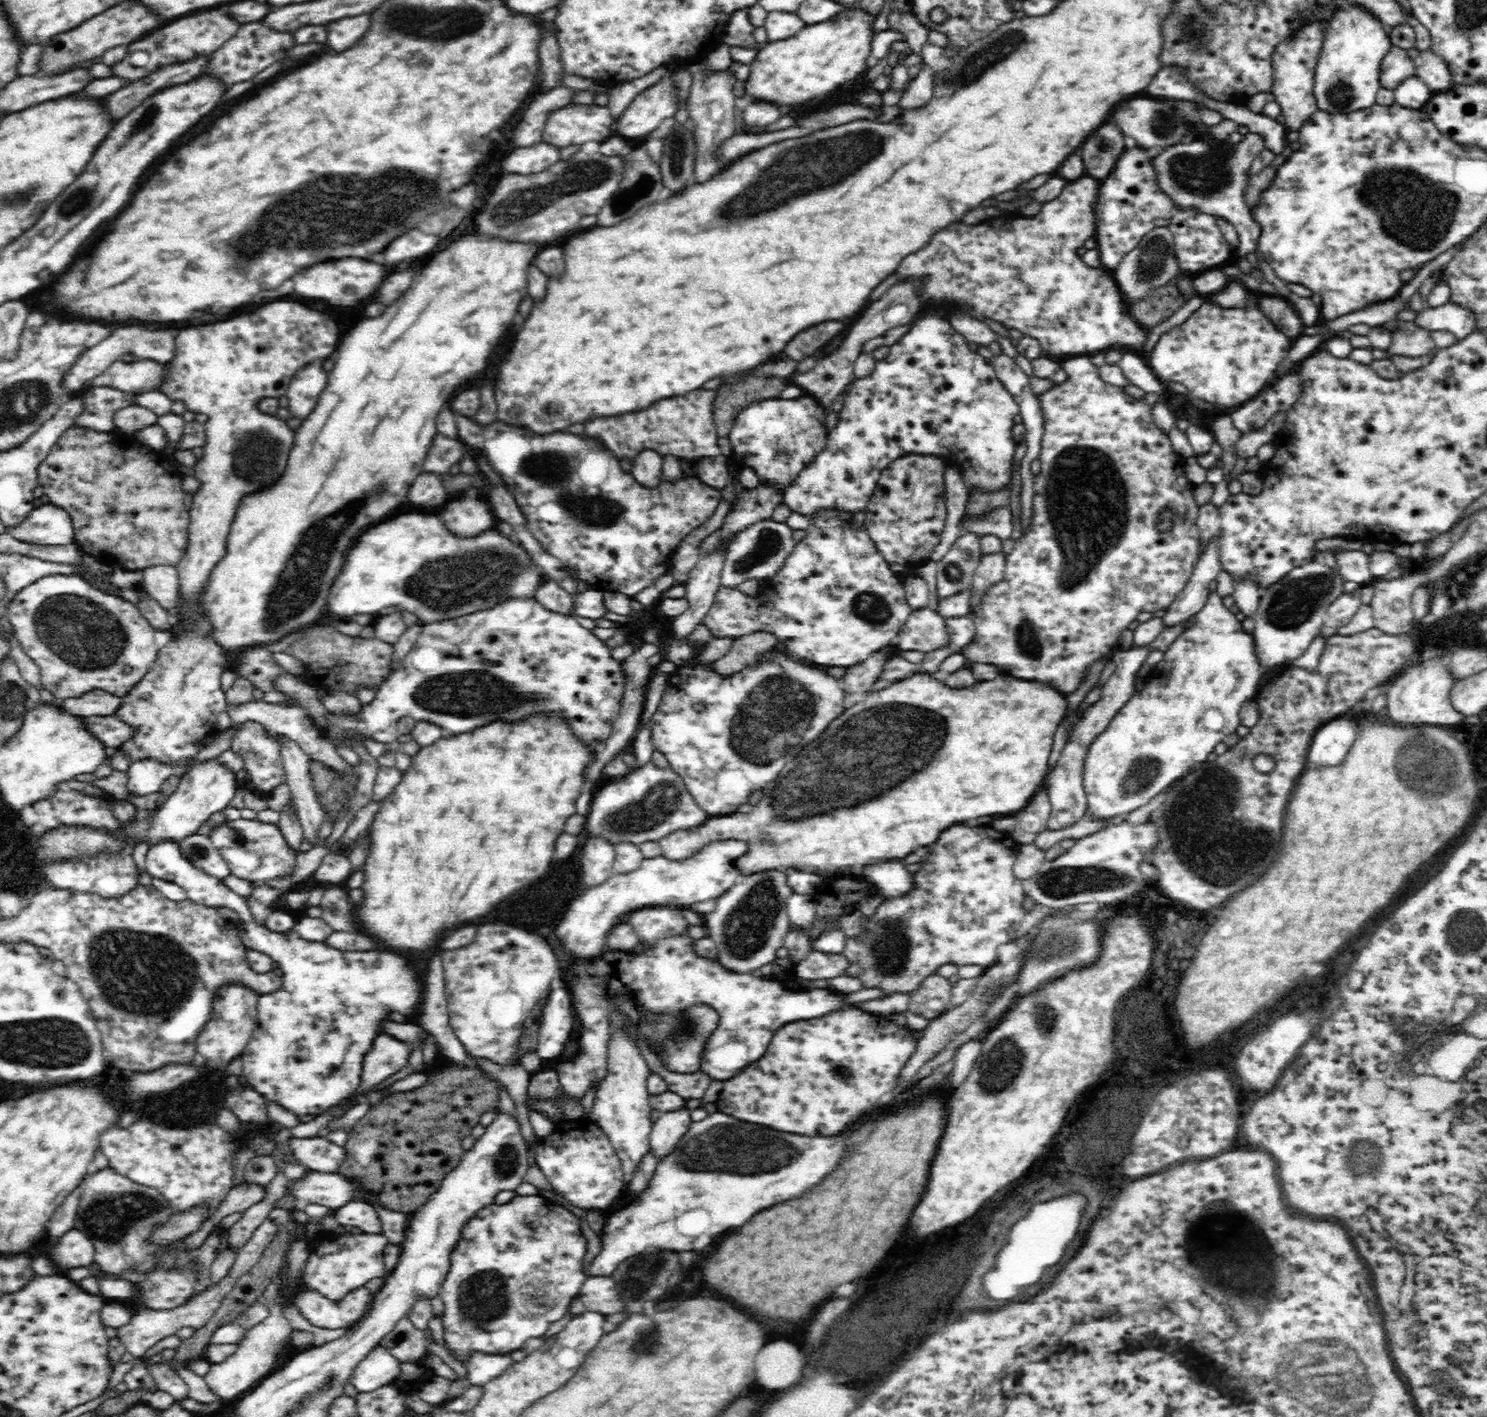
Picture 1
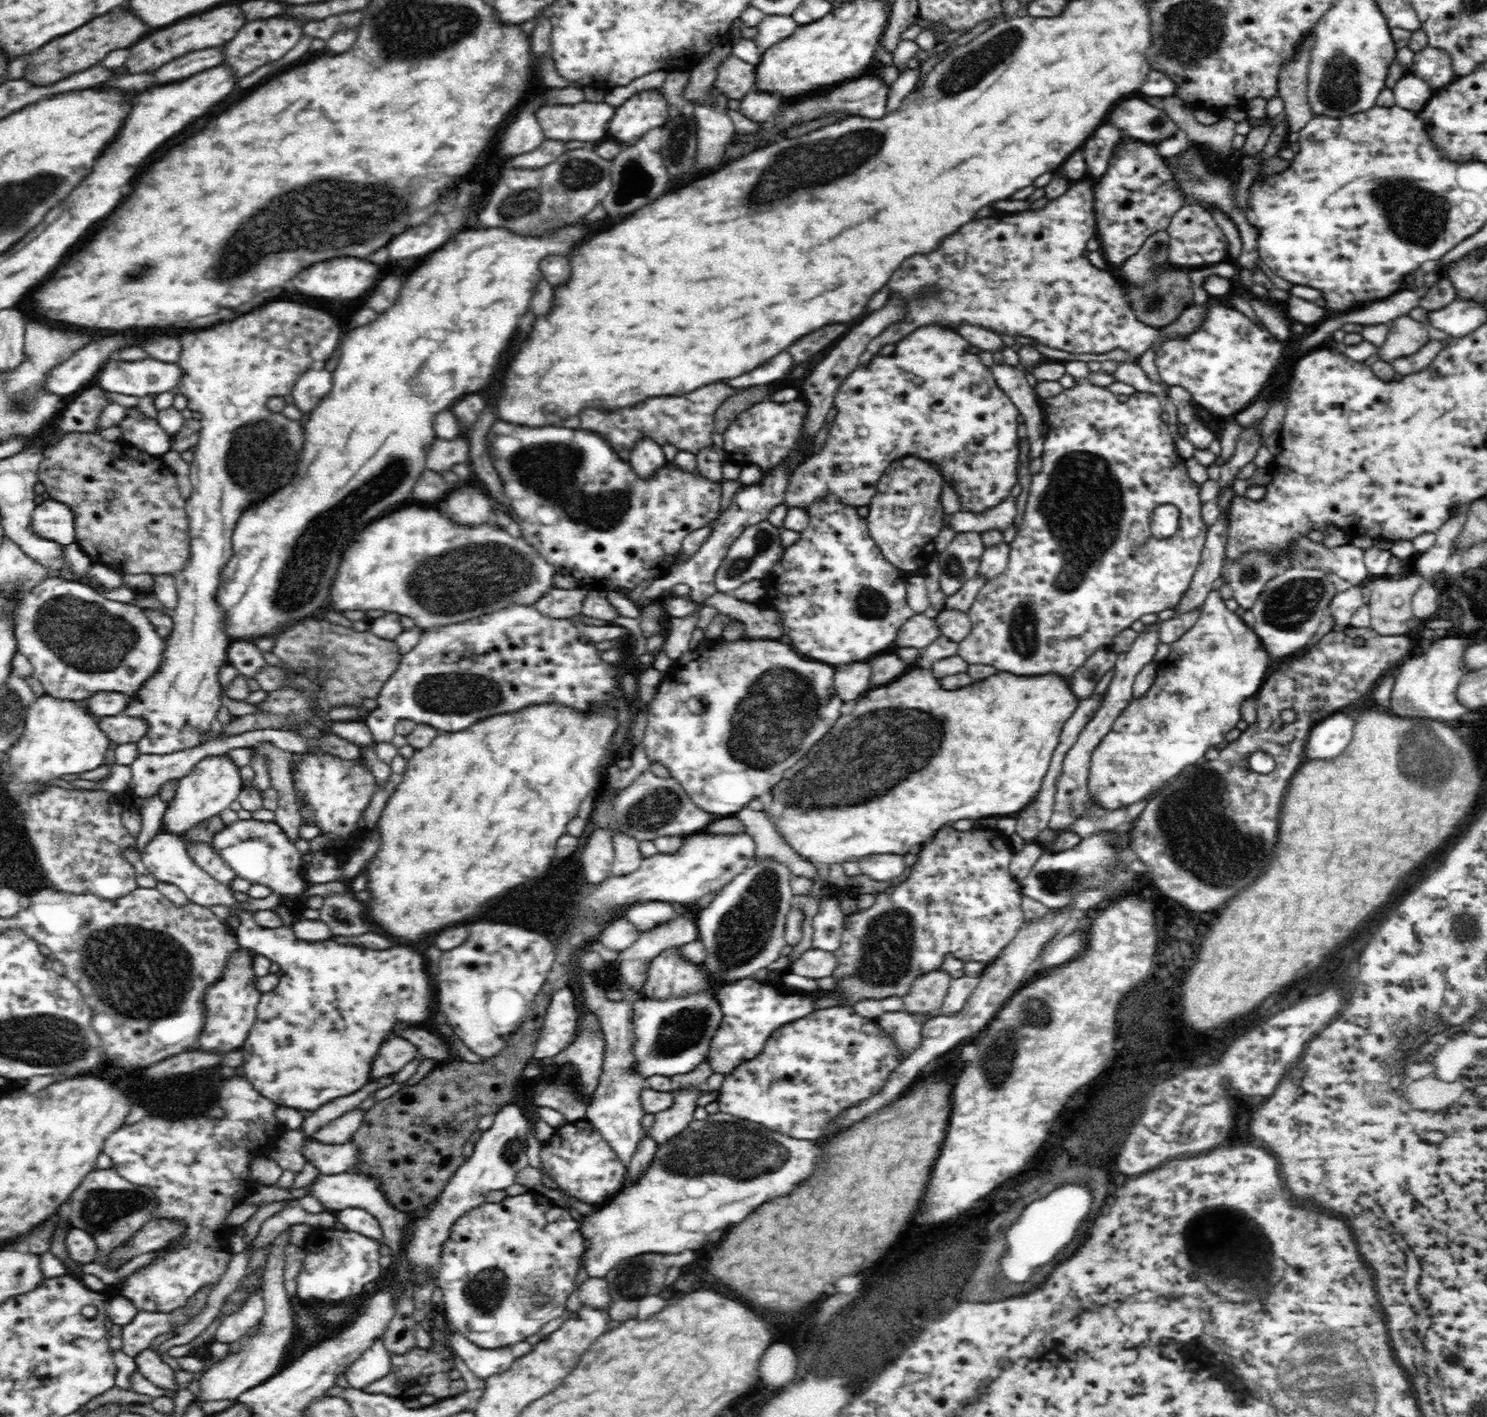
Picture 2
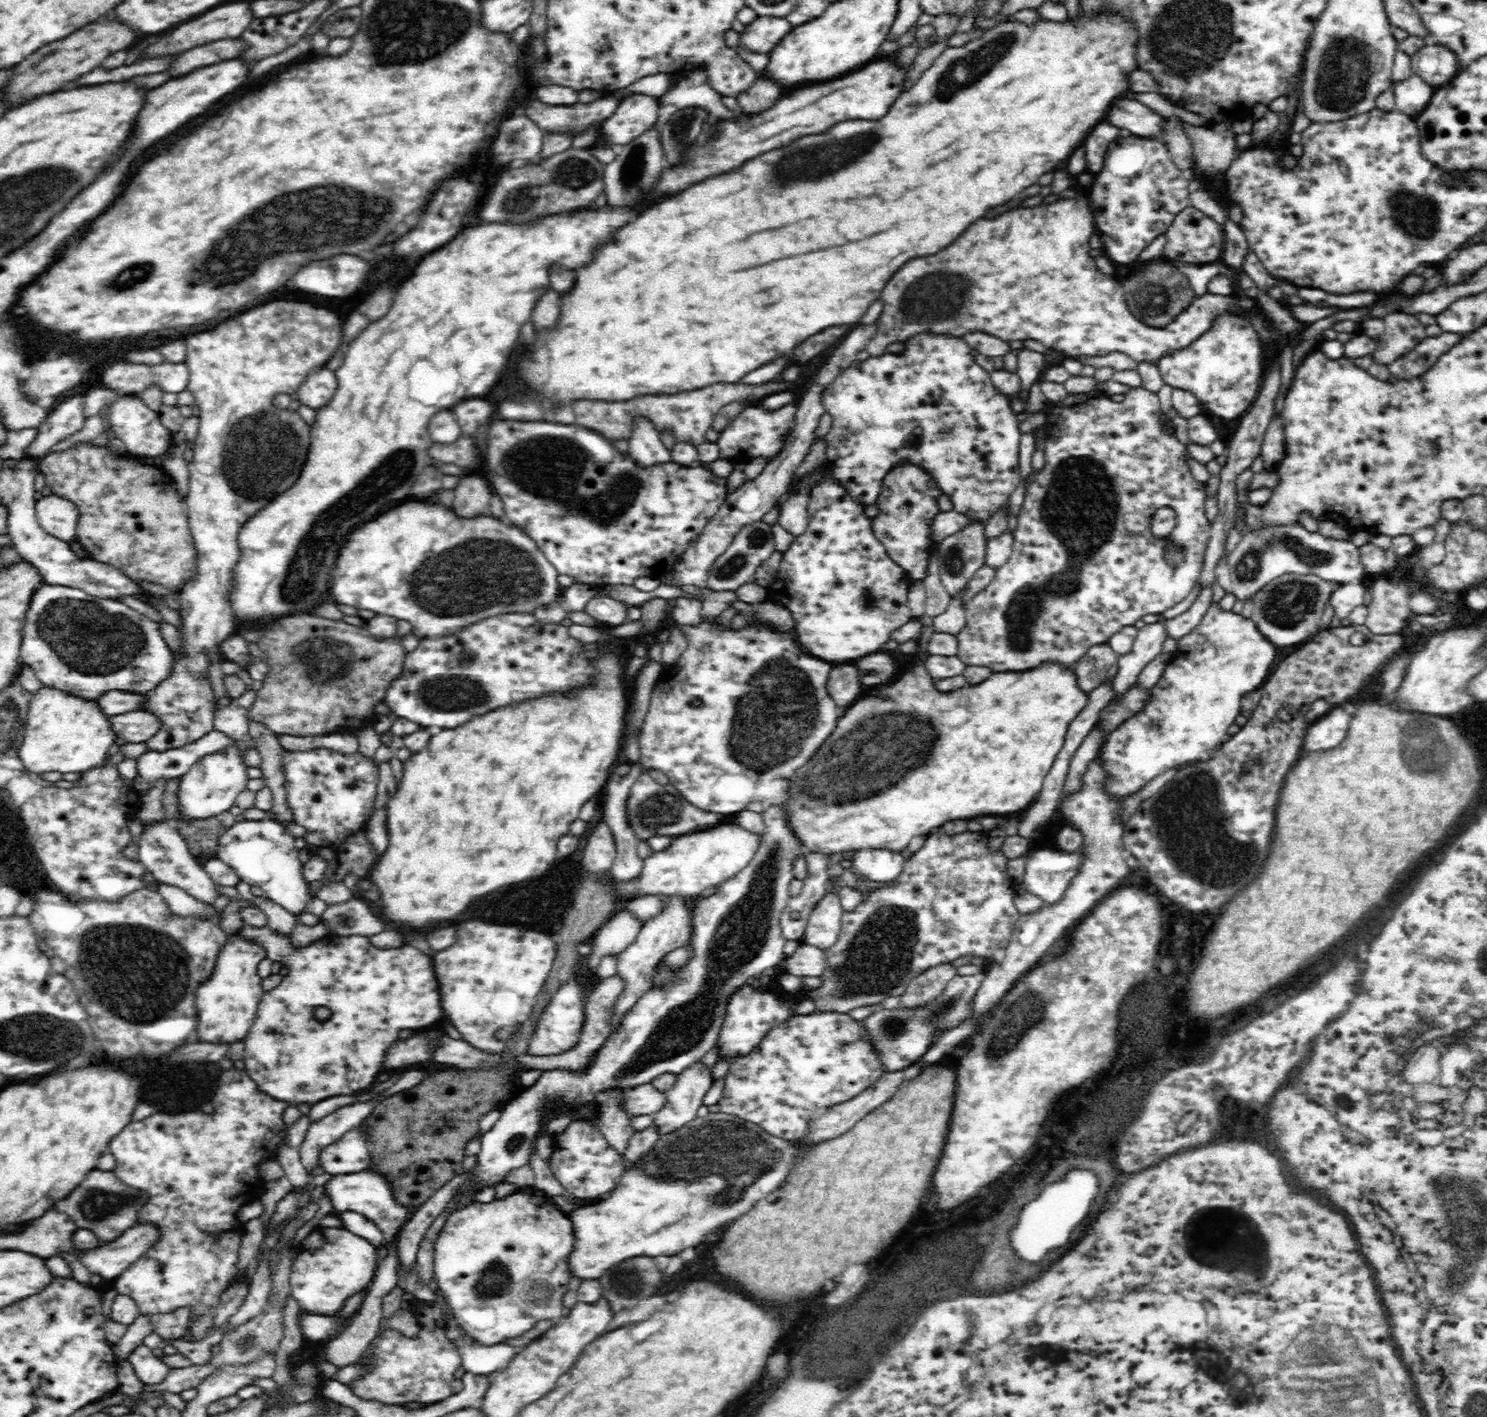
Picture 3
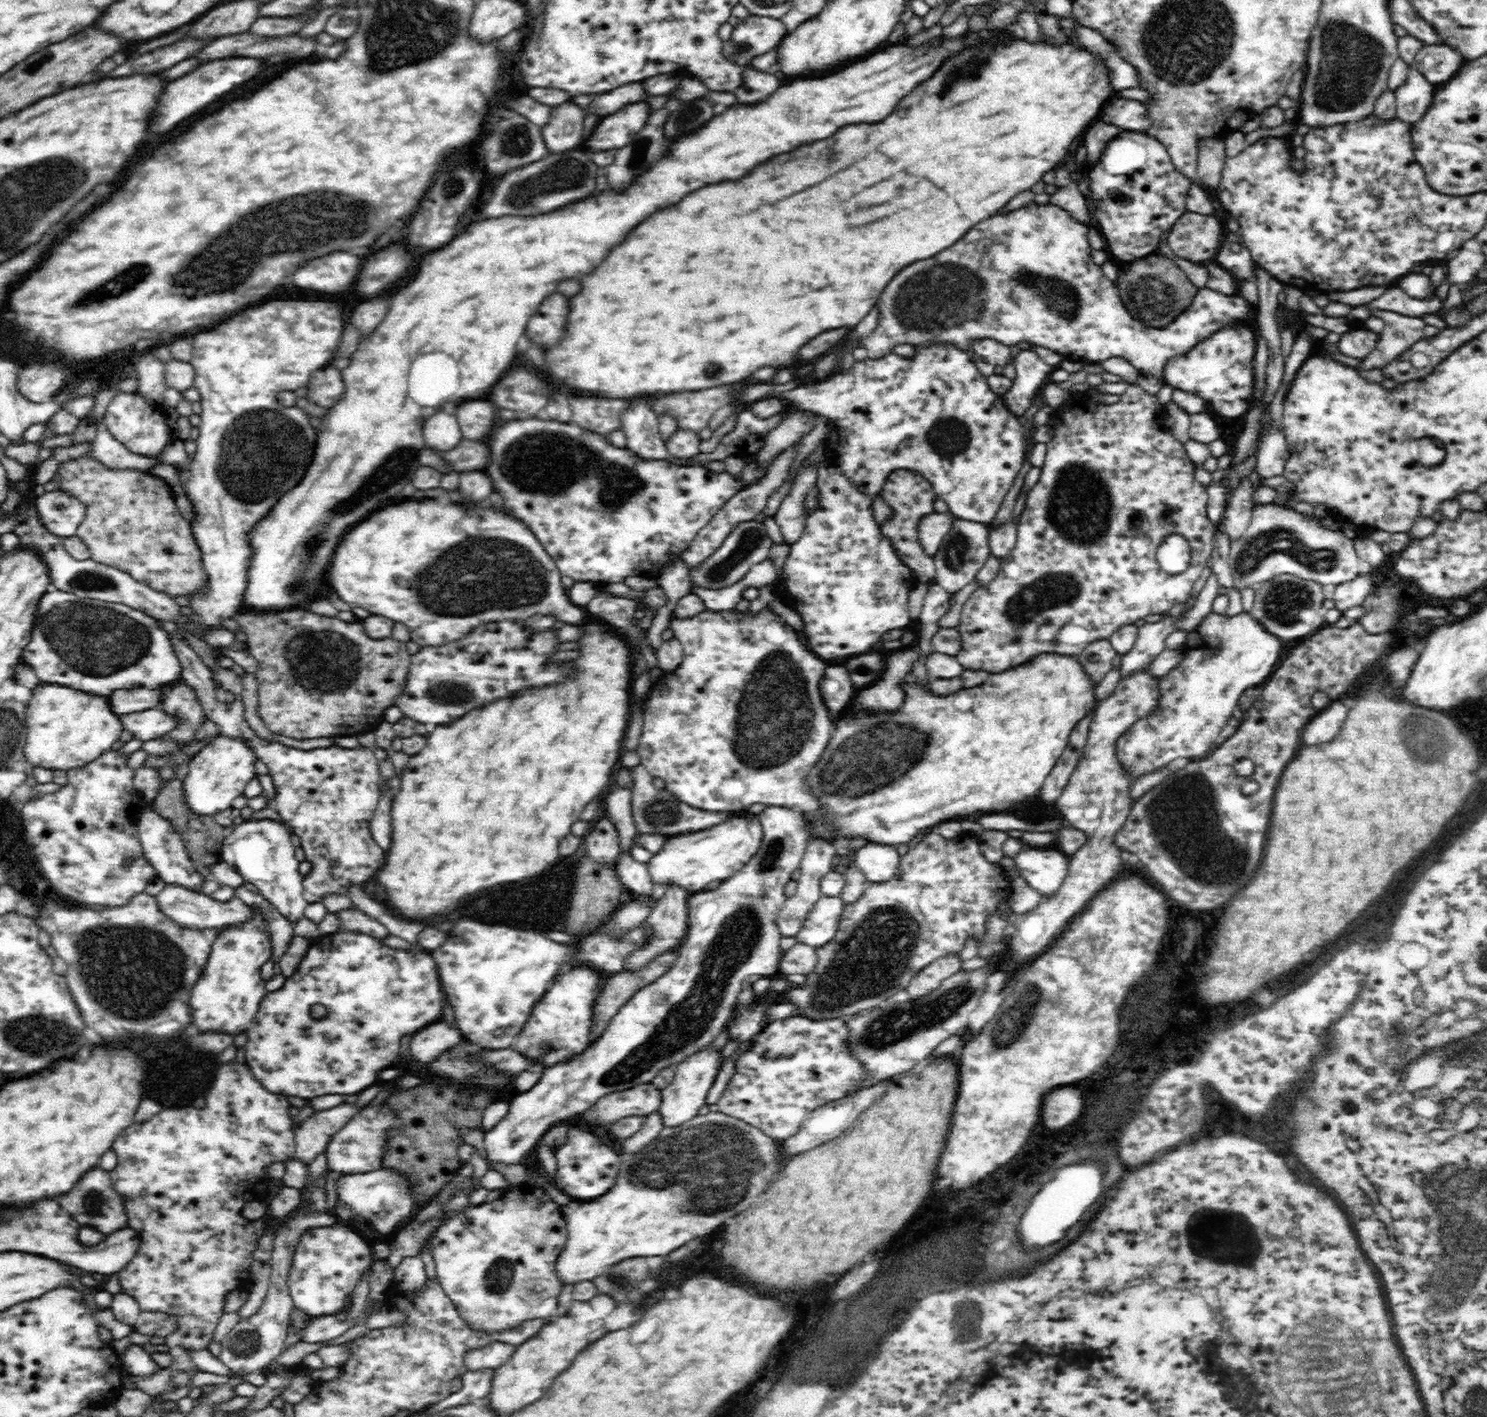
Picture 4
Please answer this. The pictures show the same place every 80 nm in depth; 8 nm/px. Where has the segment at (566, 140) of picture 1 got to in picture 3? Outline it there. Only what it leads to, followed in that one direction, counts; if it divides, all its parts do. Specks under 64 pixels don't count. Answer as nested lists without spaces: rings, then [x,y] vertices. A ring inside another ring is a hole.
[[[605,93],[602,98],[588,104],[574,103],[568,106],[548,106],[538,100],[526,104],[524,114],[532,118],[544,130],[569,130],[578,135],[590,124],[600,124],[618,108],[622,97],[615,93]]]

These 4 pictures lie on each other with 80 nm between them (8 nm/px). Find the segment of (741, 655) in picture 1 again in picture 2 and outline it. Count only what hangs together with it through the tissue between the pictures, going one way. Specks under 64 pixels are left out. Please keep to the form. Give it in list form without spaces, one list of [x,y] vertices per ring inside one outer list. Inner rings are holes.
[[[718,591],[714,592],[714,594],[710,594],[710,596],[704,600],[704,604],[713,606],[719,613],[725,612],[732,618],[742,619],[745,626],[744,635],[749,636],[749,638],[769,638],[770,640],[779,640],[782,636],[782,625],[778,624],[780,618],[775,610],[763,609],[757,604],[738,600],[731,593],[721,593]]]

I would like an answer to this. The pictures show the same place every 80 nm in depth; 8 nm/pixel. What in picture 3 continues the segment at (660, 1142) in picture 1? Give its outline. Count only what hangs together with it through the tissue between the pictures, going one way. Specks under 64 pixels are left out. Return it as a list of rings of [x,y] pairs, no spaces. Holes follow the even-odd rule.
[[[698,1060],[682,1073],[676,1074],[676,1080],[670,1090],[664,1091],[666,1104],[653,1114],[653,1124],[659,1134],[678,1130],[697,1117],[697,1110],[714,1081],[712,1069]]]

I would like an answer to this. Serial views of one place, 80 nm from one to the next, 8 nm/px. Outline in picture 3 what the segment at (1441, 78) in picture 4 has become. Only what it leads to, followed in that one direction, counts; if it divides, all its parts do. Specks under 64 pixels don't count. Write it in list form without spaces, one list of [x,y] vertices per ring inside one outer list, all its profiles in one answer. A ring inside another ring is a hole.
[[[1425,44],[1410,60],[1413,72],[1435,88],[1450,82],[1459,71],[1455,53],[1440,44]]]

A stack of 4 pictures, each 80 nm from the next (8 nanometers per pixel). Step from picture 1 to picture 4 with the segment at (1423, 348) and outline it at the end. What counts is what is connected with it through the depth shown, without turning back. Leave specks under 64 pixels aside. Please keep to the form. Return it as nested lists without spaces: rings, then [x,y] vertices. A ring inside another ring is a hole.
[[[1372,310],[1372,316],[1378,316],[1386,322],[1386,328],[1382,330],[1382,340],[1378,342],[1378,348],[1361,359],[1355,370],[1369,371],[1382,369],[1406,352],[1412,344],[1425,338],[1424,330],[1426,322],[1423,318],[1408,318],[1386,310]]]

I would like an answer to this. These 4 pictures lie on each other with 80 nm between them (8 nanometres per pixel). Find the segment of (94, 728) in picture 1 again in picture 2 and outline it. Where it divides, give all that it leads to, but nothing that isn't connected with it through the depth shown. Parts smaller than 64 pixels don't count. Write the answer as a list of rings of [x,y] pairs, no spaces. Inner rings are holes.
[[[125,712],[116,716],[99,717],[99,727],[107,738],[116,744],[136,744],[147,733],[148,724],[143,718],[128,716]]]

